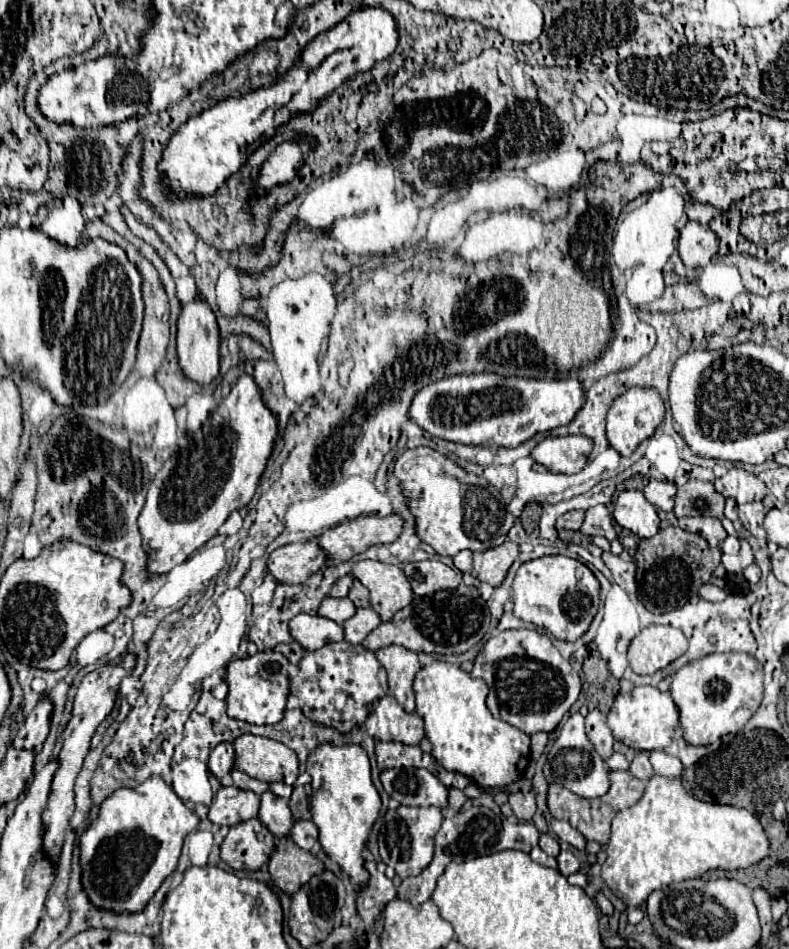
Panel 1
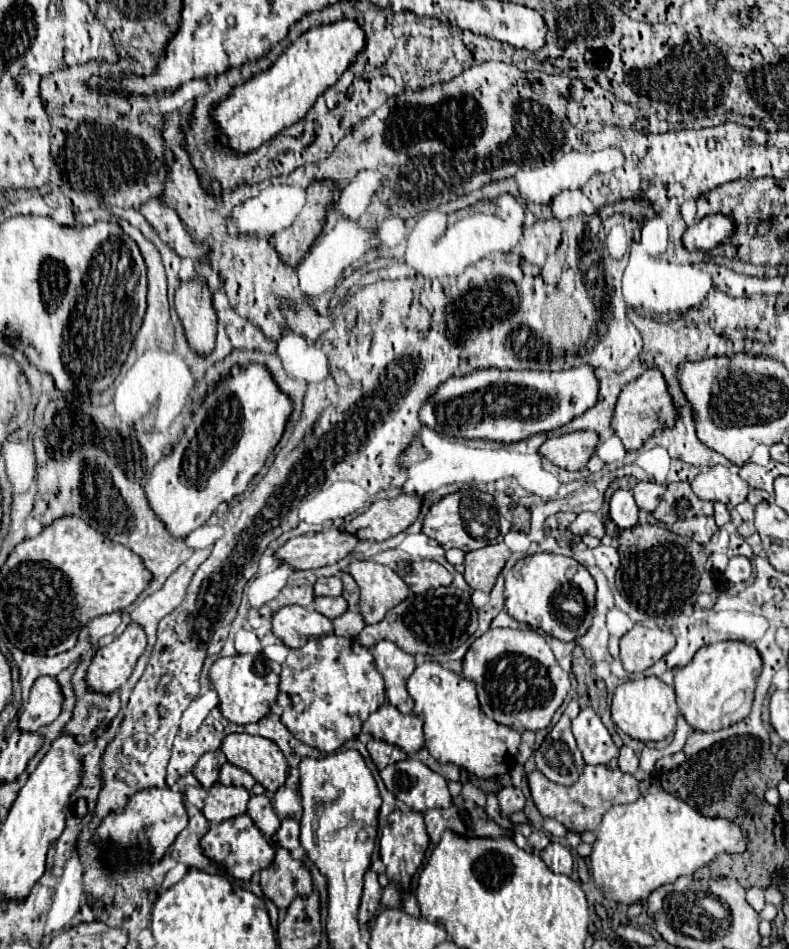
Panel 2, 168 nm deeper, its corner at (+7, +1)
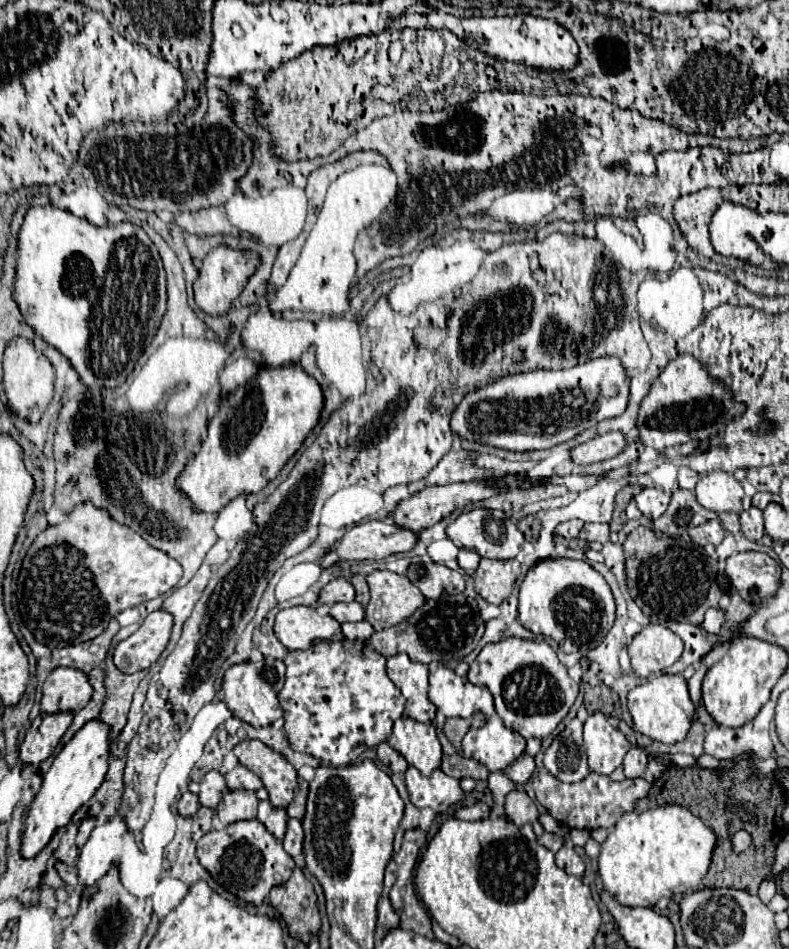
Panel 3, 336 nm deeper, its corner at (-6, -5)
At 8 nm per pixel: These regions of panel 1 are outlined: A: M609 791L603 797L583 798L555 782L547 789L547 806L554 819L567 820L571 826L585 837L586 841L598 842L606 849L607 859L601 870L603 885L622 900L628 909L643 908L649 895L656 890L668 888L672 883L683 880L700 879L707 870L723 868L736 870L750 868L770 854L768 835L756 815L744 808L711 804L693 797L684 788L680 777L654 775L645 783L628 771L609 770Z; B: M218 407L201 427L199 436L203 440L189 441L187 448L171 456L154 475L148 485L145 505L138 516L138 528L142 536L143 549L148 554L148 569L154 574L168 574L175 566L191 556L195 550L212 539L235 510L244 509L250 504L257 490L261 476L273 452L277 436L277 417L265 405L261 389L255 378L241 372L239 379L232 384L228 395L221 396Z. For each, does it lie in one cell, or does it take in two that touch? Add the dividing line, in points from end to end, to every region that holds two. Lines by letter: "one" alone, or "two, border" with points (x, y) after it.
A: two, border (645, 788), (642, 796), (634, 804), (621, 809), (612, 818), (609, 838), (605, 846)
B: one

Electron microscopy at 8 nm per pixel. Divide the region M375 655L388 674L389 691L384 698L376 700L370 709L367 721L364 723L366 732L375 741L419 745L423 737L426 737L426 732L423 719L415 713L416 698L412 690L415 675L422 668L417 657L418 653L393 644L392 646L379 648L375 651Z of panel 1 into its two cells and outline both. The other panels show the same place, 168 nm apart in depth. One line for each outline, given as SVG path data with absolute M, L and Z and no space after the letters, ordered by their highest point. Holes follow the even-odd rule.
M393 644L379 648L375 655L388 674L388 694L394 696L396 703L406 712L415 713L416 698L412 684L415 675L422 668L418 653Z
M389 694L375 701L364 727L370 737L380 742L419 745L426 737L423 719L417 713L406 712Z

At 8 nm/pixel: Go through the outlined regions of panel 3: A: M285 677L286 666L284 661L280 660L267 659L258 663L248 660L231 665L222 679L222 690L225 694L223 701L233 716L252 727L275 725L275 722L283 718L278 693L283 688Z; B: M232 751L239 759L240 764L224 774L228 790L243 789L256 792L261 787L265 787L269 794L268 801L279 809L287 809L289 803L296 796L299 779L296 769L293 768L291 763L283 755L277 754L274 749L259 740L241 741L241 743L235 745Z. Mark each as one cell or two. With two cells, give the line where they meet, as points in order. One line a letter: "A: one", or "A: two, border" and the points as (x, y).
A: one
B: two, border (240, 764), (246, 766), (264, 786)

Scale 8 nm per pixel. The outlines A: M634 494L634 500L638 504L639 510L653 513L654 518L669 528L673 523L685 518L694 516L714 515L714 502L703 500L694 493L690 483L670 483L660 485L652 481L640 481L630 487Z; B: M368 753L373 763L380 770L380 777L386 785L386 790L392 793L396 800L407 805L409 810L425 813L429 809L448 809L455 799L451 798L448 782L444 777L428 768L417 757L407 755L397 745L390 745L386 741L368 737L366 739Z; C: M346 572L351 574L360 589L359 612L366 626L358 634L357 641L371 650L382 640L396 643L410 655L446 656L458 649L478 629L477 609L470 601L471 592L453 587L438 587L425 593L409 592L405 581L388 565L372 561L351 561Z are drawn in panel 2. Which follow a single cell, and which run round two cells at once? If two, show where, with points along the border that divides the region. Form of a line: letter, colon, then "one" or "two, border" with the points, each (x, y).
A: two, border (667, 485), (661, 499), (653, 512)
B: two, border (411, 757), (388, 764), (380, 770)
C: two, border (409, 592), (378, 622), (366, 624)

